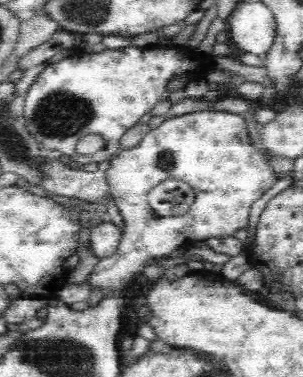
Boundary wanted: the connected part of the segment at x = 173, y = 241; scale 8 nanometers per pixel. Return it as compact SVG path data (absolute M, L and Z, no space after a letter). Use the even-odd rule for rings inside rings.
M197 111L166 118L161 125L151 128L137 145L120 148L112 155L106 179L109 197L115 201L123 219L123 229L120 229L122 236L117 251L111 257L100 259L85 281L93 295L99 293L104 298L120 295L129 283L137 279L146 264L157 257L166 256L179 247L186 248L195 240L227 237L245 228L253 202L277 182L264 157L253 147L244 118L225 111ZM165 179L179 179L193 188L193 205L183 215L160 218L147 201L153 187Z

